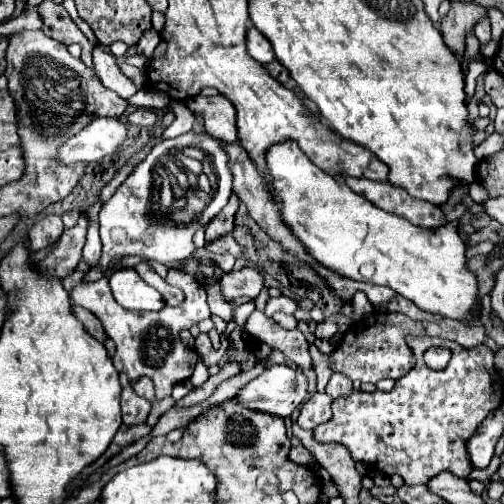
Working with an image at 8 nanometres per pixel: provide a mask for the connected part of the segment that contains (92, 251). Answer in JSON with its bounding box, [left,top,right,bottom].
[82,220,100,266]

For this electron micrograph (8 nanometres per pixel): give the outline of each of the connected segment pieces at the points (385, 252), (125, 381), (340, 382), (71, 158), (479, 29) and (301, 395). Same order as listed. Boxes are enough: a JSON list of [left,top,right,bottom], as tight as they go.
[[264,140,478,322],[70,270,210,424],[326,372,354,398],[58,118,128,164],[474,20,492,44],[238,364,308,416]]

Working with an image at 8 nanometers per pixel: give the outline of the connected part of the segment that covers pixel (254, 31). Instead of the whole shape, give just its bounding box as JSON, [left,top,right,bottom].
[246,28,274,64]

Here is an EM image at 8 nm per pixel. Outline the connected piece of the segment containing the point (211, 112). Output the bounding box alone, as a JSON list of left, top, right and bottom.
[186,94,238,142]

